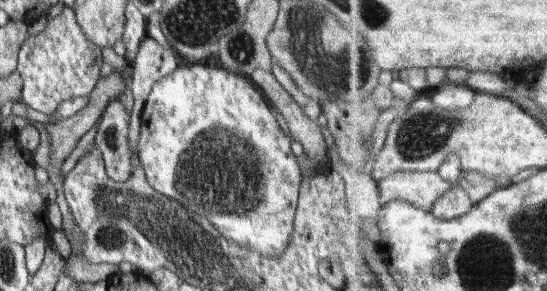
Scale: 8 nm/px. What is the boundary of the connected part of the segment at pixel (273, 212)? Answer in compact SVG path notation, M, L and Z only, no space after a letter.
M204 62L199 65L179 66L171 74L153 83L141 113L139 158L141 166L147 175L147 184L168 198L178 200L179 204L182 204L187 210L196 212L199 216L207 217L207 220L210 220L210 223L227 240L249 246L255 252L261 252L263 256L284 254L295 230L294 220L297 212L300 186L302 185L302 172L296 160L298 150L277 122L275 115L273 115L273 108L268 106L265 98L253 88L253 84L247 80L247 76L231 73L227 69L209 66Z

